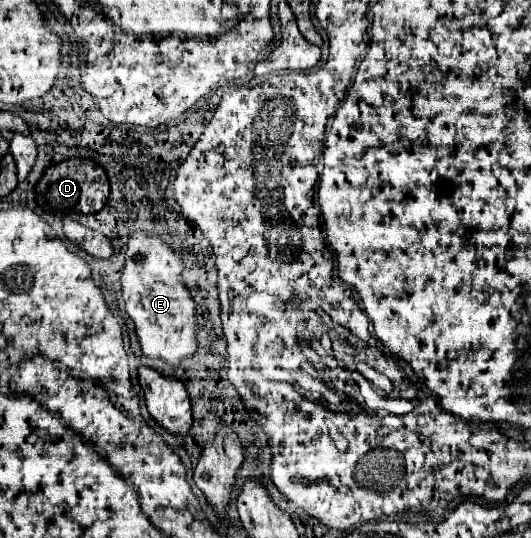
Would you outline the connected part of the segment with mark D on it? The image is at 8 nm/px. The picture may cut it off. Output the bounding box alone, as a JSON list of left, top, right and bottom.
[35,157,109,217]

